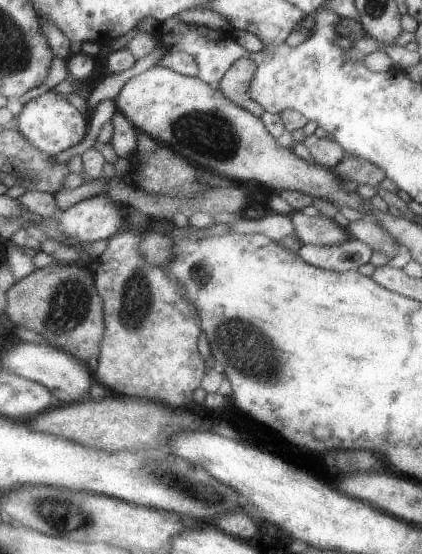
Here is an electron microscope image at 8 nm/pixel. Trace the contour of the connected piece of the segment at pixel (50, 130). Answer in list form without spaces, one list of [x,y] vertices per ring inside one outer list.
[[[53,90],[28,101],[18,116],[20,131],[48,156],[58,155],[60,151],[82,143],[88,135],[89,121],[88,115],[78,111],[66,94]]]

